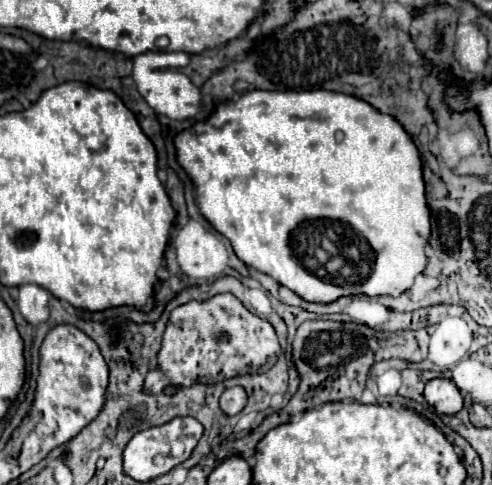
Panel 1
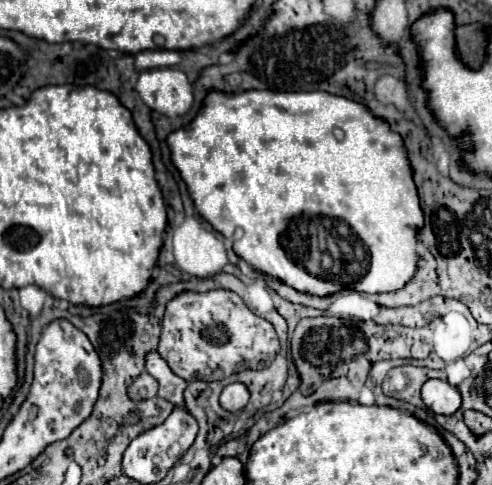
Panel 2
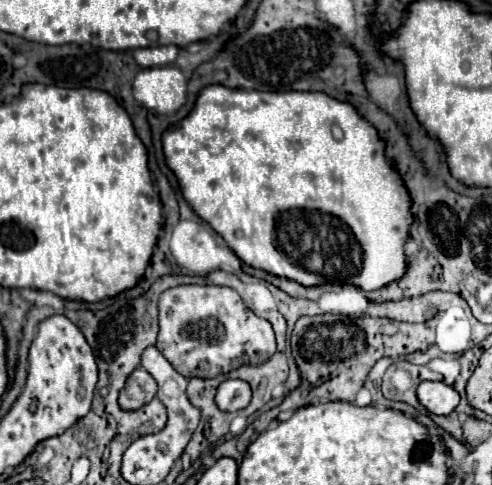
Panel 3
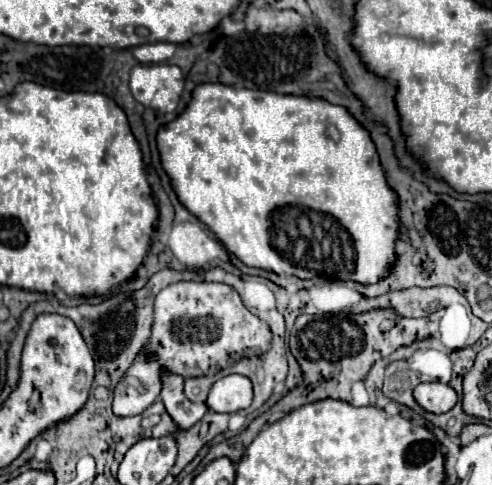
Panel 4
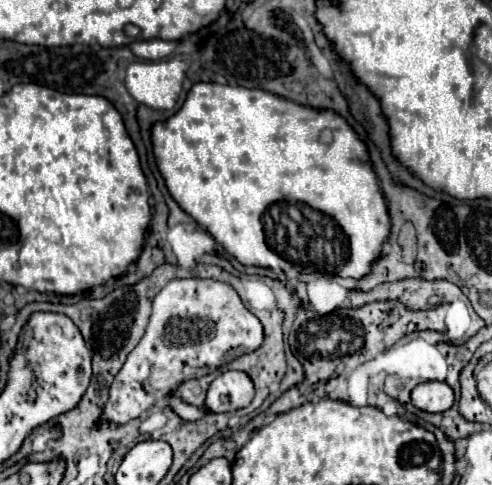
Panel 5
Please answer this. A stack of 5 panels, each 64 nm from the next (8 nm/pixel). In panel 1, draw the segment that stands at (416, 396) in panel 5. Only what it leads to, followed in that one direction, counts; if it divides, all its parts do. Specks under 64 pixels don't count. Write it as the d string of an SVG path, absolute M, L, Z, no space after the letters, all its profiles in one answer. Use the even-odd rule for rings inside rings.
M448 378L430 380L424 388L424 398L440 414L456 414L464 406L458 386Z

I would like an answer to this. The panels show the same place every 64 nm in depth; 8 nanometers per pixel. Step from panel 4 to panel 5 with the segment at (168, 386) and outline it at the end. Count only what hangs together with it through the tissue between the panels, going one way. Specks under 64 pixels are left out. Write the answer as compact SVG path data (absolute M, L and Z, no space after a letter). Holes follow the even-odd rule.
M174 392L168 396L168 404L170 404L170 408L174 408L176 414L178 414L182 420L186 420L186 422L196 422L196 420L200 420L200 418L206 414L204 408L196 408L196 406L184 402L184 400L182 400L180 396L176 396Z

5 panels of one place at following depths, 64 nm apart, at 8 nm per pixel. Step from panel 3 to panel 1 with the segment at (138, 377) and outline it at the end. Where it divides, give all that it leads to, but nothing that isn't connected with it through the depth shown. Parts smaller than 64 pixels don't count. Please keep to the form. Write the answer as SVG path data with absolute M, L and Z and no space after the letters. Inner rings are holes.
M218 294L204 302L188 302L170 314L158 362L150 368L144 390L160 394L164 388L216 384L242 374L264 374L280 356L280 344L270 322L254 316L234 294Z

